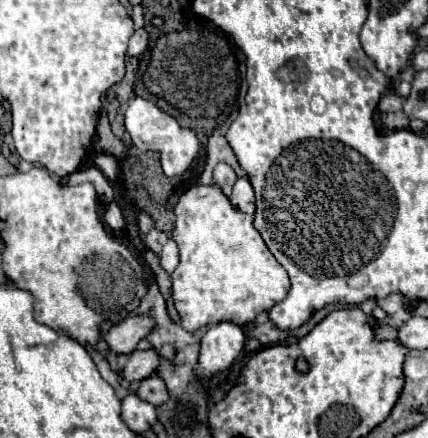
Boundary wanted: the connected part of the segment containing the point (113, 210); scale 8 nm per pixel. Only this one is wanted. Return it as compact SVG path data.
M110 203L106 213L104 213L104 221L112 227L112 229L122 229L126 225L124 221L124 215L122 215L122 209L118 207L118 203Z

